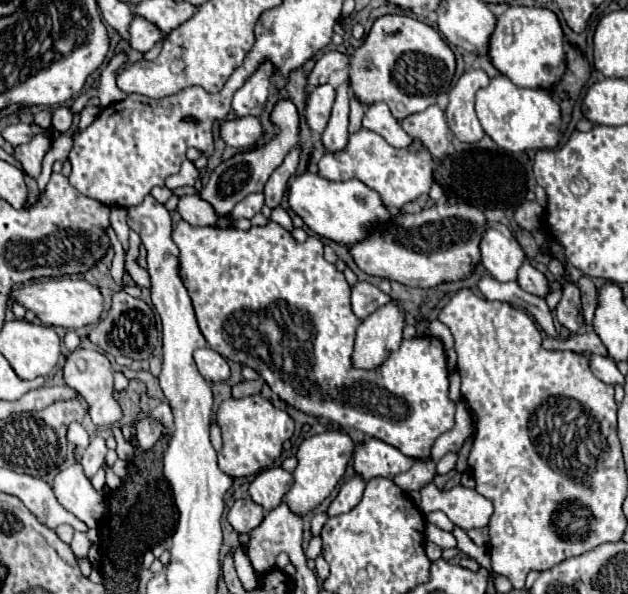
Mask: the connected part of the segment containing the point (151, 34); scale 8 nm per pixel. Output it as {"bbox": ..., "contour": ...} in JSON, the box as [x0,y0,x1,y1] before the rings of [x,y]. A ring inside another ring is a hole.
{"bbox":[128,19,164,53],"contour":[[[134,19],[128,27],[128,33],[128,45],[140,53],[150,51],[156,41],[164,39],[164,35],[158,35],[158,27],[154,27],[154,23],[146,23],[146,19]]]}

